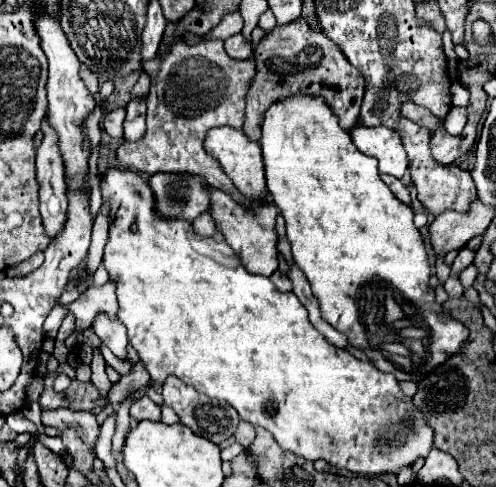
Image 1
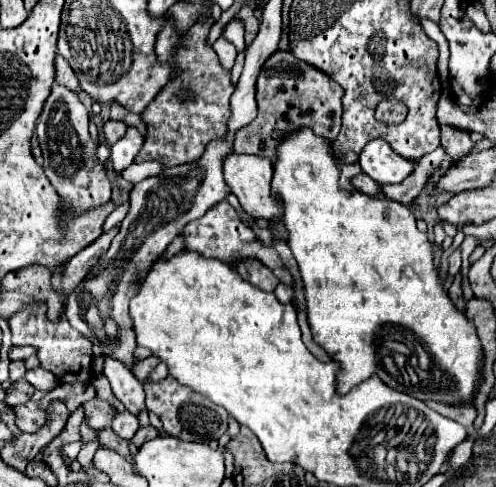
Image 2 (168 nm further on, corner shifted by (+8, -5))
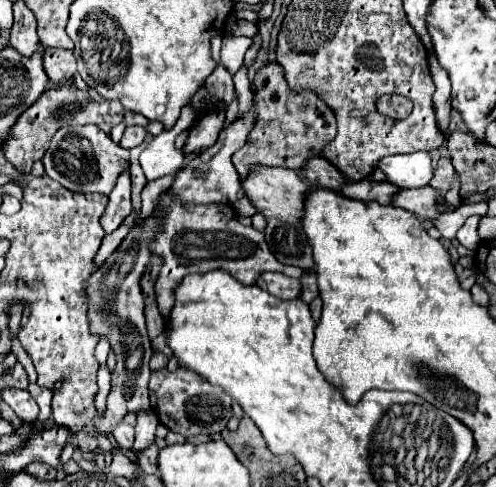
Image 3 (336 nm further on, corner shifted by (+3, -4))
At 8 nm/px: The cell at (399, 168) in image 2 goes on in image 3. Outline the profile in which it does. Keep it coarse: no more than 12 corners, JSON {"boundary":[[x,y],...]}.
{"boundary":[[429,152],[387,156],[379,168],[399,188],[433,180]]}

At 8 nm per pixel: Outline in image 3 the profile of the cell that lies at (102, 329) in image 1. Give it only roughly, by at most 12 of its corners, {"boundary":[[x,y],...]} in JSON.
{"boundary":[[155,414],[137,416],[133,452],[139,456],[155,442]]}

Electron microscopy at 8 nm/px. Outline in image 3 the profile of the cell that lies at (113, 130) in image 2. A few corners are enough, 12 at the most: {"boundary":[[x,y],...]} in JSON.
{"boundary":[[129,126],[121,138],[121,148],[141,146],[143,126]]}

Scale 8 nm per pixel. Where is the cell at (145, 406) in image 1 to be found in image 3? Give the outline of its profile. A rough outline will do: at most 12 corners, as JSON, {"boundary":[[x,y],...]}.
{"boundary":[[119,424],[115,440],[119,448],[133,446],[133,426]]}

